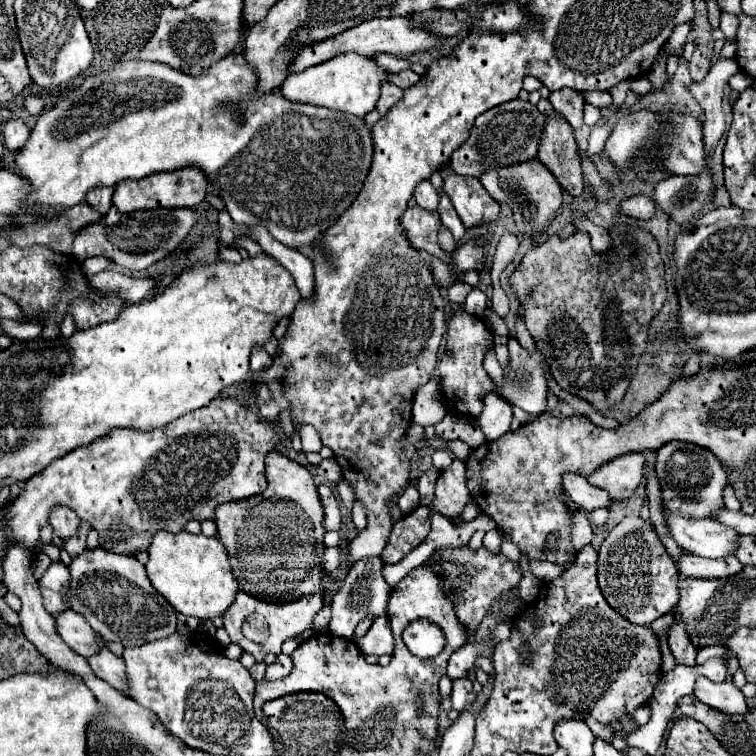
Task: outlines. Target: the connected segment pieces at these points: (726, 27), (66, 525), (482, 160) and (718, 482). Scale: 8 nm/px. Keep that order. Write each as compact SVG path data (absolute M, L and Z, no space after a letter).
M722 12L722 16L720 16L720 30L724 32L726 40L734 40L736 38L736 30L738 30L738 18L734 14Z
M52 506L52 508L50 508L48 522L52 524L54 532L56 532L62 540L68 540L70 536L76 534L78 524L80 524L80 518L78 518L76 512L72 512L68 506Z
M520 98L494 106L474 120L468 140L452 154L450 164L462 176L480 178L484 172L492 168L504 168L504 166L528 162L538 156L540 136L546 128L546 120L548 118L536 106L530 106L530 102L524 102Z
M680 440L664 444L658 450L656 474L662 486L664 506L668 510L676 510L686 518L708 518L712 516L712 510L716 510L716 506L724 506L722 488L728 482L726 470L710 450L698 444L680 442Z

